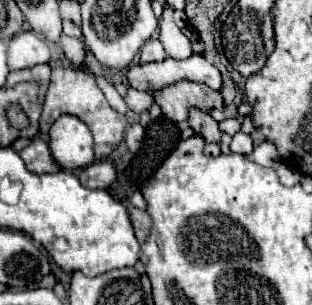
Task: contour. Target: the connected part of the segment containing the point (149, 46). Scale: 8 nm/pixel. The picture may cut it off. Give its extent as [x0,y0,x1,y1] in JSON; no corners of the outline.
[140,38,168,62]

